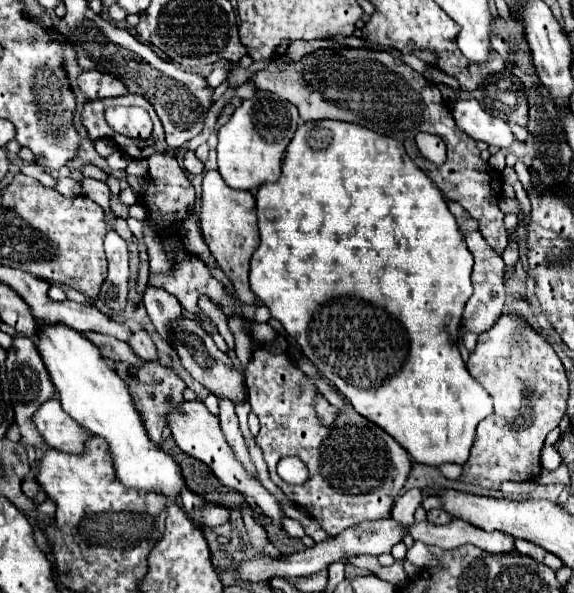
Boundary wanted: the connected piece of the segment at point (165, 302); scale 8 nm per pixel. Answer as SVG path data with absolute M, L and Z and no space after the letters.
M148 286L146 294L144 294L144 306L146 306L148 316L150 316L156 332L160 334L160 338L166 340L168 344L174 344L170 328L172 328L174 320L182 318L182 308L180 308L178 300L160 288Z

